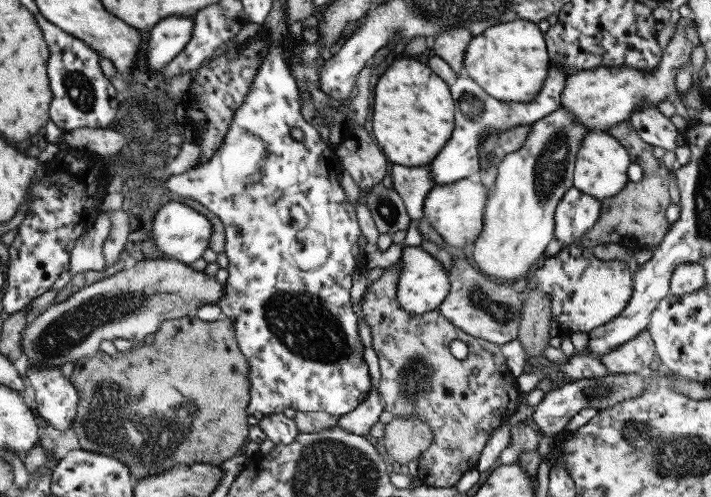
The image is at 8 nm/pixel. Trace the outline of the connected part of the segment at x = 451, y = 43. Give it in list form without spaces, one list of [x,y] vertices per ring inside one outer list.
[[[463,28],[448,29],[435,36],[434,54],[445,60],[457,76],[465,75],[464,55],[472,37]]]

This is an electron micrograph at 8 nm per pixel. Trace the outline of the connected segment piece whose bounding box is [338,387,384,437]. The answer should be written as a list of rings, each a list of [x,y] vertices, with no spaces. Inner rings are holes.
[[[370,387],[369,391],[370,394],[366,396],[366,400],[352,412],[338,416],[338,426],[355,435],[364,437],[369,434],[370,428],[379,421],[380,414],[382,414],[384,409],[384,405],[379,397],[379,390],[376,387]]]

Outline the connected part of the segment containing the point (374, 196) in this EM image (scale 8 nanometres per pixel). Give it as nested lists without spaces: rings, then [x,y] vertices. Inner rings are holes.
[[[380,182],[368,191],[359,191],[359,196],[364,196],[380,234],[392,235],[398,230],[408,230],[412,220],[394,188],[385,188]]]

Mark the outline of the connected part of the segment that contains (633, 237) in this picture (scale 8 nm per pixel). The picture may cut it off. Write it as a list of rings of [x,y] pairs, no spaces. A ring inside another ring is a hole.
[[[629,120],[610,126],[604,132],[614,137],[626,148],[630,161],[640,165],[643,176],[640,182],[629,181],[618,195],[602,200],[599,220],[581,236],[581,242],[583,246],[596,246],[596,244],[606,244],[606,242],[612,242],[612,244],[632,242],[634,246],[641,246],[641,248],[655,248],[669,231],[668,219],[665,217],[667,208],[671,205],[669,170],[662,160],[654,157],[654,147],[640,139]]]

